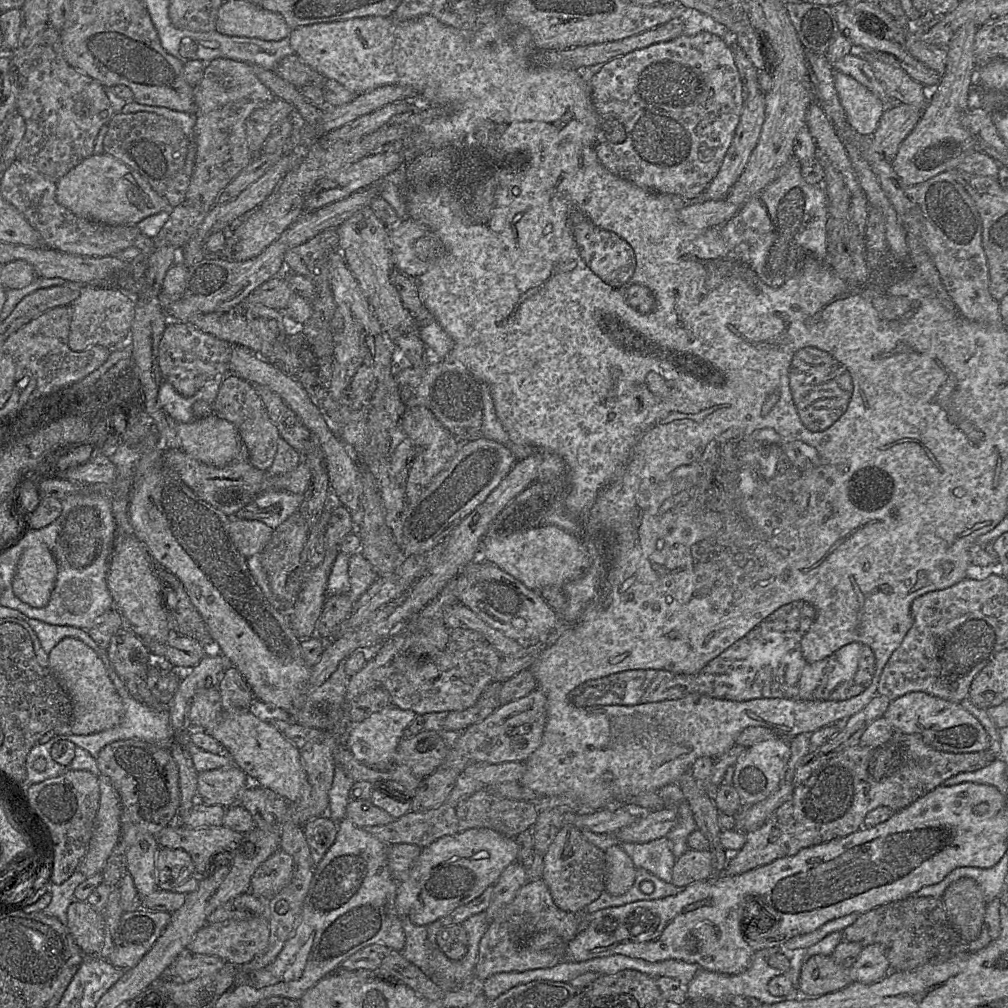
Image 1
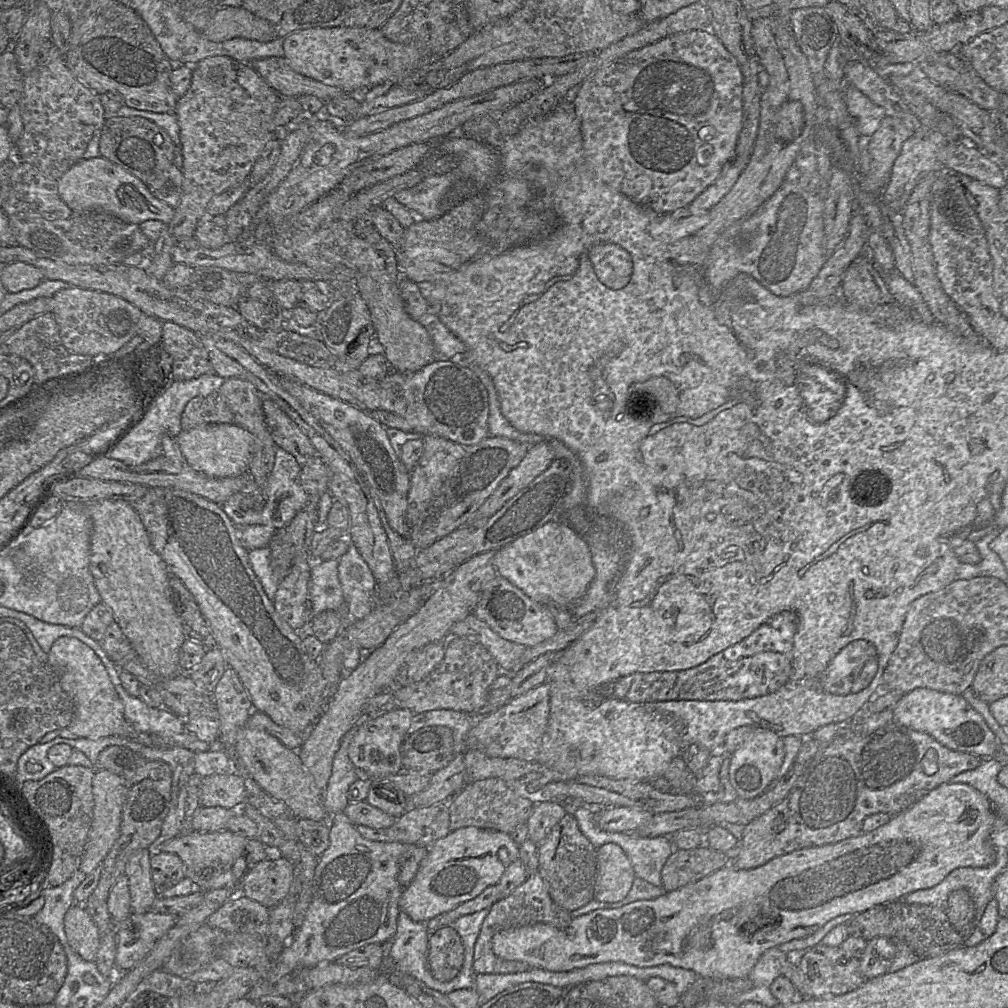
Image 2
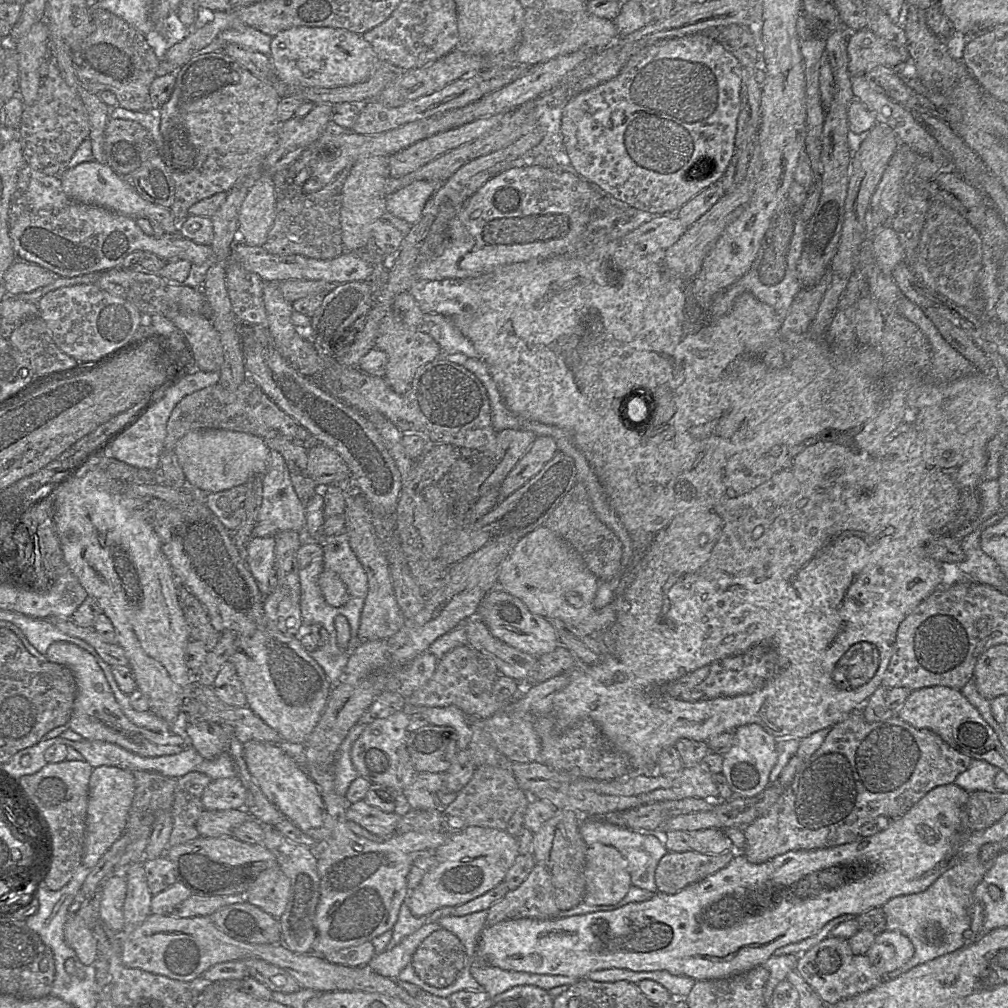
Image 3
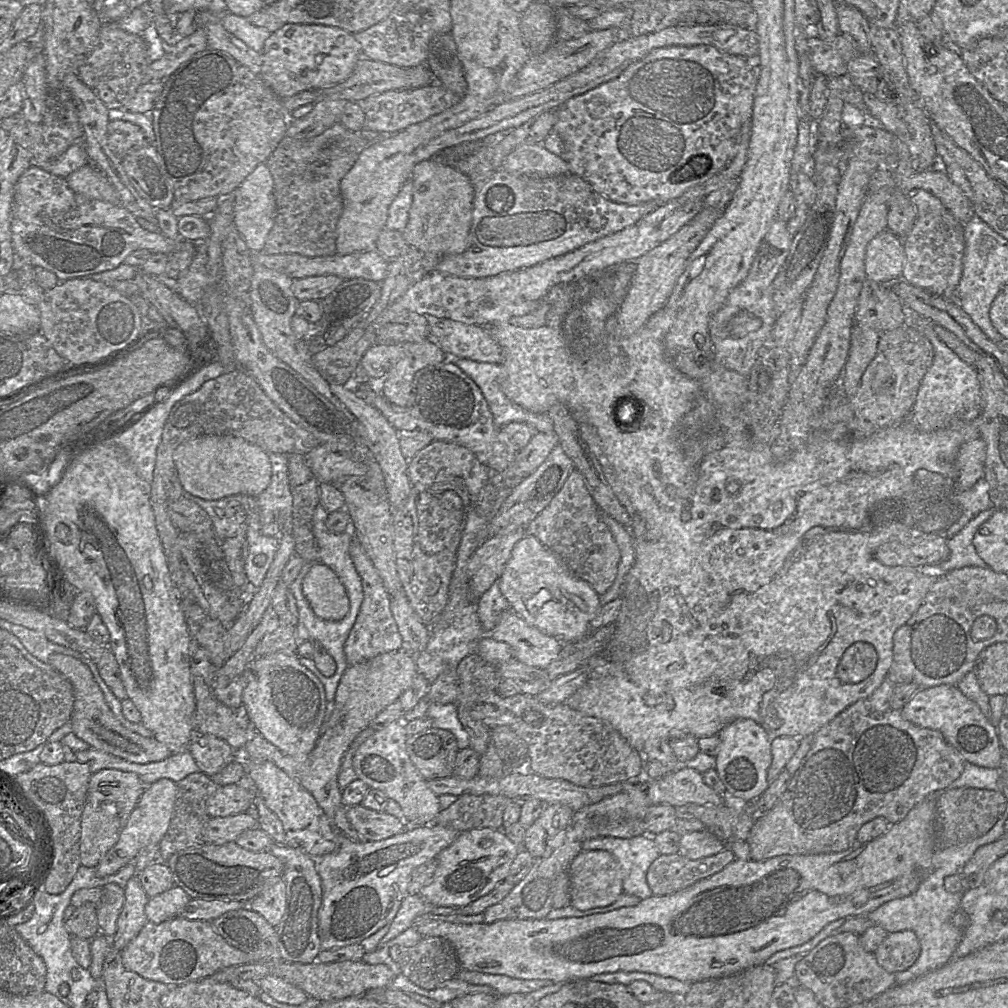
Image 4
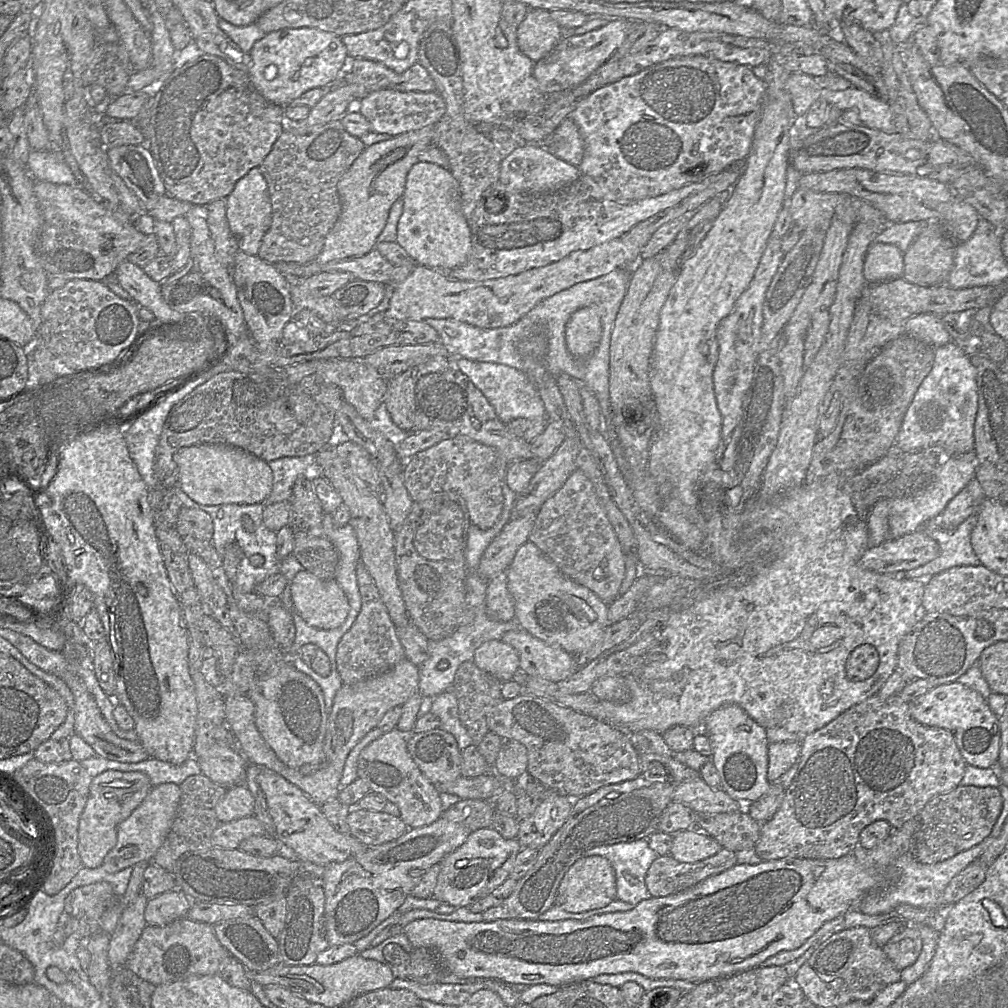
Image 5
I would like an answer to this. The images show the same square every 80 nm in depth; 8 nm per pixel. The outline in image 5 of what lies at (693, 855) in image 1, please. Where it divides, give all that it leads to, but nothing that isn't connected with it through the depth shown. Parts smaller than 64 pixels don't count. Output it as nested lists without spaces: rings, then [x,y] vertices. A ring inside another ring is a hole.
[[[724,848],[696,863],[679,862],[670,855],[659,856],[649,867],[645,884],[653,897],[663,897],[686,890],[736,863],[736,853]]]

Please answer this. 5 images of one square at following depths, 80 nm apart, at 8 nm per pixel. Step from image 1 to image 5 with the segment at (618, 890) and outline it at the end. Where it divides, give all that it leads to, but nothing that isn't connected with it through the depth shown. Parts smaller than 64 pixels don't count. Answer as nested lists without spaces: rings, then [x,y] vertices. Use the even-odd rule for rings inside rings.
[[[601,856],[582,857],[570,867],[562,879],[555,906],[567,912],[580,913],[605,907],[616,899],[616,877],[610,862]]]

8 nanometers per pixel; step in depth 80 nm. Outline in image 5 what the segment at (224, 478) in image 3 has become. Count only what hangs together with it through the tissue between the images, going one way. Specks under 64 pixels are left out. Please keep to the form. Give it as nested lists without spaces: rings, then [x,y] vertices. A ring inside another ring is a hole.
[[[199,444],[180,448],[174,454],[179,468],[178,485],[203,505],[263,503],[273,484],[269,463],[239,447],[228,444]]]

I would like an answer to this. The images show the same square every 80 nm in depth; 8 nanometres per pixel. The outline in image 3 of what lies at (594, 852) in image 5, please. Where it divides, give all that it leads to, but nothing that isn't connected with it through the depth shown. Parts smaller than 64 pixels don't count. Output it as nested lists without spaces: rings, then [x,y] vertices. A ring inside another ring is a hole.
[[[581,817],[579,829],[586,844],[592,846],[601,843],[615,847],[628,862],[632,885],[654,894],[659,892],[655,883],[655,870],[661,858],[668,853],[661,834],[635,832],[607,823],[600,818]]]

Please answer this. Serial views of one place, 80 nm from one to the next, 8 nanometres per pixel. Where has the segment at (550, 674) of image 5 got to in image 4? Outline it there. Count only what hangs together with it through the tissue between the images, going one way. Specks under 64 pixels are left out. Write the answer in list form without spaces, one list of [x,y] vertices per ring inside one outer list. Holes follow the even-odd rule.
[[[512,608],[501,614],[498,624],[488,635],[495,640],[507,643],[514,651],[514,658],[520,662],[540,669],[546,669],[563,648],[563,642],[529,625]]]

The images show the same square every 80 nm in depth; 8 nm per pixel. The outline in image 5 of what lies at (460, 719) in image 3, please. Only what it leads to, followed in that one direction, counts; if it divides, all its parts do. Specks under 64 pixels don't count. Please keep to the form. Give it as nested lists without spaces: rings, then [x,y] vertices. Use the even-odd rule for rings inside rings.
[[[452,690],[434,697],[430,711],[439,717],[439,728],[455,737],[460,750],[473,744],[472,738],[460,721],[458,700]]]

